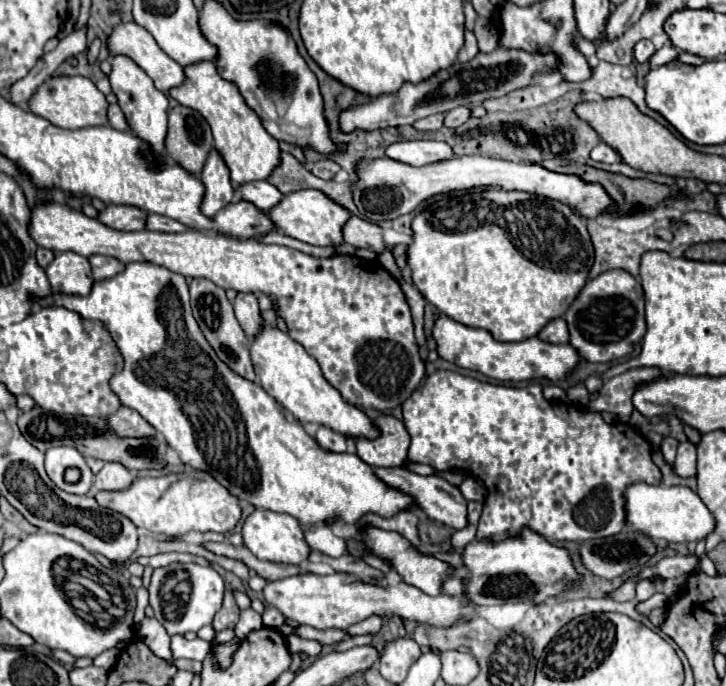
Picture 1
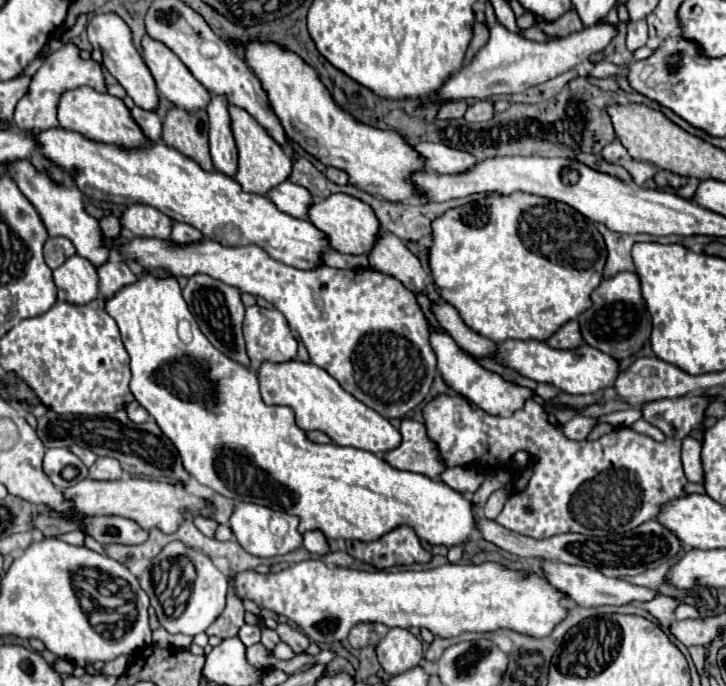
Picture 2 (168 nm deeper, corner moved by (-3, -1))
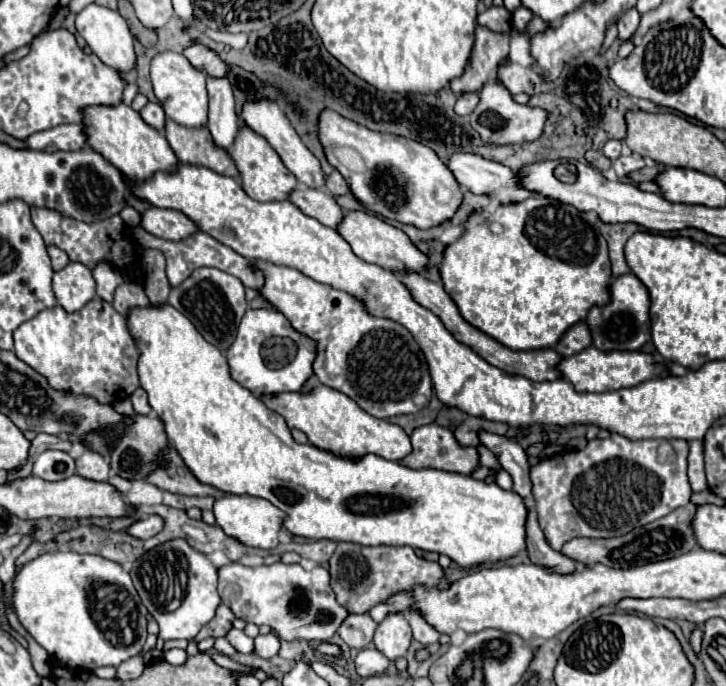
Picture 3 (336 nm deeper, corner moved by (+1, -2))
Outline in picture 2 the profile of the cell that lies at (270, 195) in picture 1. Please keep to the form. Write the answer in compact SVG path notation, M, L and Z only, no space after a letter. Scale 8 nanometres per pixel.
M281 182L275 186L275 190L267 192L267 198L285 214L295 218L307 218L307 208L311 206L313 198L307 188L293 184L293 182Z

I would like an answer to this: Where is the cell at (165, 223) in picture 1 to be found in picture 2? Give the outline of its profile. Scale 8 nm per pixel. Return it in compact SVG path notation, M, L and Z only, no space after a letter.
M173 222L173 230L171 230L171 240L175 240L177 244L189 244L189 242L199 242L203 238L203 234L189 226L189 224L181 224L181 222Z

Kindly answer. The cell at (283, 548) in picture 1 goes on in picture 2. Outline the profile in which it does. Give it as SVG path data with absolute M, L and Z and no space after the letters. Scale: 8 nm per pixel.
M239 502L235 506L235 512L231 516L231 530L239 544L253 556L257 558L273 558L273 556L285 556L293 550L297 550L303 544L303 536L297 530L299 518L289 516L279 510L271 510L259 504L247 504Z

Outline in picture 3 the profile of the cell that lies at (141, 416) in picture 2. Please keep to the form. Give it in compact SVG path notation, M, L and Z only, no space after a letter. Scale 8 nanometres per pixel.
M137 387L137 389L131 393L131 403L133 403L133 409L135 409L137 413L141 413L141 415L149 415L149 413L151 413L151 405L149 405L149 401L147 401L147 393L145 393L141 387Z

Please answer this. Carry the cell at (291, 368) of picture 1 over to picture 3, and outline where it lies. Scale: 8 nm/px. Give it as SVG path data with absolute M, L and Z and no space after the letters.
M319 387L309 395L301 395L301 393L265 395L263 403L275 413L279 413L281 417L285 417L289 427L301 429L313 447L331 451L339 457L361 459L373 453L385 459L401 461L411 453L411 439L399 425L393 425L389 421L365 413L353 399L349 399L347 395L331 387Z

